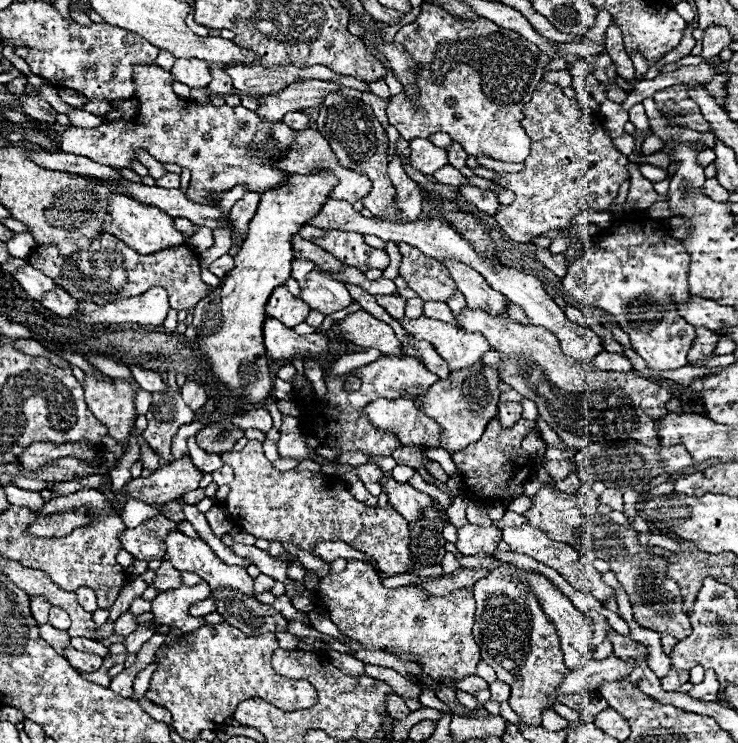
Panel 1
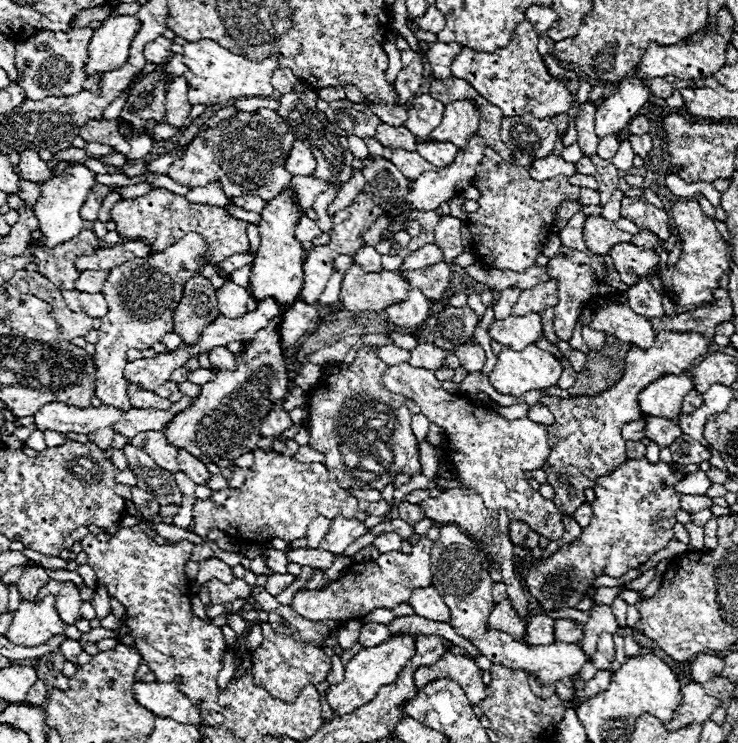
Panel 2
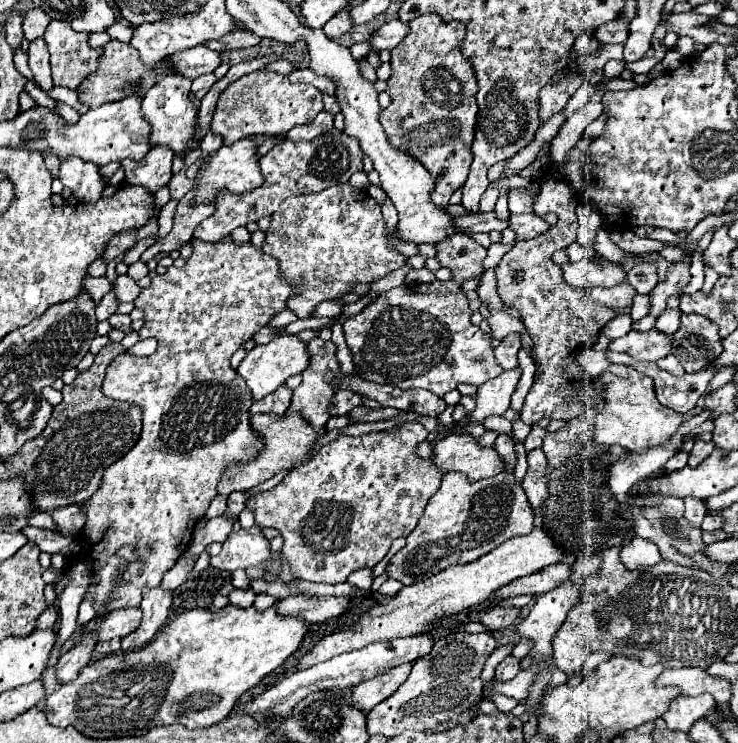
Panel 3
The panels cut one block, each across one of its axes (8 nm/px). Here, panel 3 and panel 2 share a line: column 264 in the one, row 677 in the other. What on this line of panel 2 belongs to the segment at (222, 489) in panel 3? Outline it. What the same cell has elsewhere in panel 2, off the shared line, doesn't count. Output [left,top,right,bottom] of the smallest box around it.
[414,652,484,706]

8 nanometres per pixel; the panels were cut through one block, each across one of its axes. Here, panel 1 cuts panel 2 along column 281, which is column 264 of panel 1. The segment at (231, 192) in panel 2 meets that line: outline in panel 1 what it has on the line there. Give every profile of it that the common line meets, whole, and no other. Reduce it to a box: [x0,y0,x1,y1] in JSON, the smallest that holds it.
[60,62,296,206]

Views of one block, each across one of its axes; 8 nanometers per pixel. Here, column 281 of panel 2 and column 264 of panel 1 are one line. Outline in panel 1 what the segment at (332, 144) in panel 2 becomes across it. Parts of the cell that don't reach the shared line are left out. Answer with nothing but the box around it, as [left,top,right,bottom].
[256,80,342,122]

